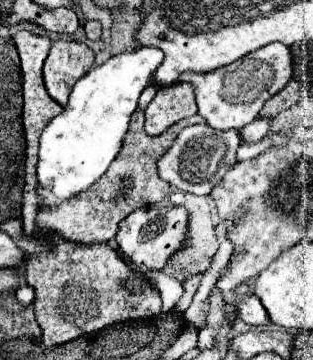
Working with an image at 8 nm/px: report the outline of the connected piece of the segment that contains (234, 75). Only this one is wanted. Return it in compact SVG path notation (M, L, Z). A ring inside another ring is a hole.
M273 43L265 45L249 55L245 61L237 61L237 65L225 65L225 69L215 69L213 73L185 73L181 81L189 81L197 89L197 107L199 115L211 125L213 129L227 131L227 129L243 129L251 123L267 99L271 99L281 87L287 85L291 79L291 53L285 45ZM213 83L221 83L215 87Z

